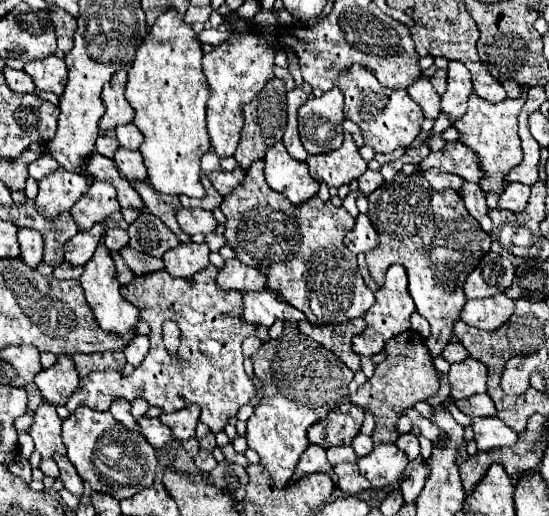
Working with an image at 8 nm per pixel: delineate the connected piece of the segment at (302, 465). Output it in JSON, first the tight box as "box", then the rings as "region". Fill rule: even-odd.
{"box":[293,444,336,482],"region":[[[310,444],[302,456],[300,456],[293,481],[303,477],[304,474],[313,473],[328,474],[336,482],[336,474],[334,474],[333,467],[330,466],[327,460],[326,450],[320,448],[320,446]]]}

